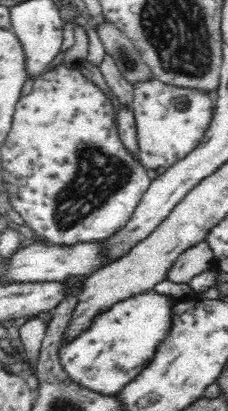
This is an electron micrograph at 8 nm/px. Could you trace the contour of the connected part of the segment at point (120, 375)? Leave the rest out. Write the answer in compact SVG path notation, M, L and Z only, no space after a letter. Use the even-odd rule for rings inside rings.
M150 289L134 297L114 303L110 309L90 319L90 325L82 329L74 339L63 341L58 345L58 359L64 371L78 384L106 395L118 394L119 391L137 375L140 375L153 360L157 347L169 336L173 320L173 307L181 299L169 294L162 294Z

